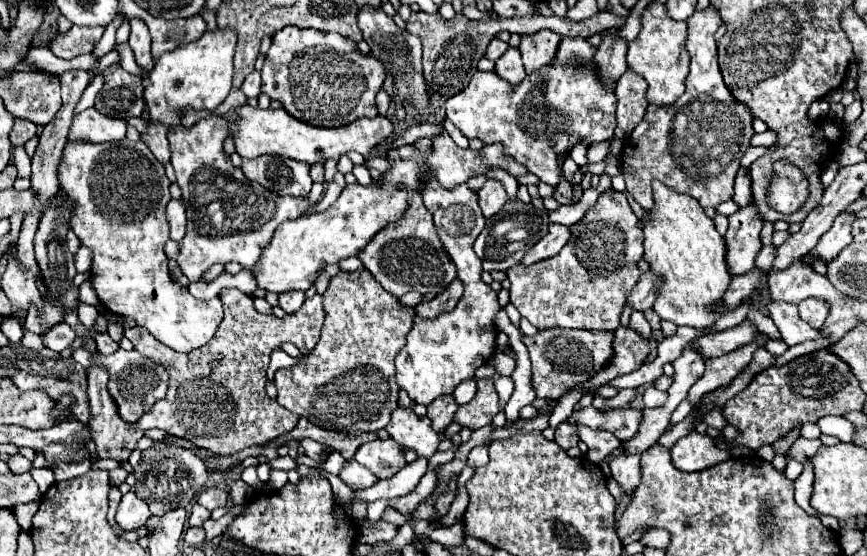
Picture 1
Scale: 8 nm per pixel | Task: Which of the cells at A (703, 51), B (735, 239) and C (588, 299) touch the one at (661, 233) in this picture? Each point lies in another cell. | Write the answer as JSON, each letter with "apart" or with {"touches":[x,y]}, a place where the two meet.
{"A":{"touches":[672,189]},"B":{"touches":[725,259]},"C":{"touches":[643,240]}}

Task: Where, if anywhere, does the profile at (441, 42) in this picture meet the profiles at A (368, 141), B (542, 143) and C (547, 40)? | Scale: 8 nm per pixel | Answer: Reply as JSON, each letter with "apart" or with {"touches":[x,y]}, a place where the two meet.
{"A":"apart","B":{"touches":[466,86]},"C":{"touches":[543,29]}}

